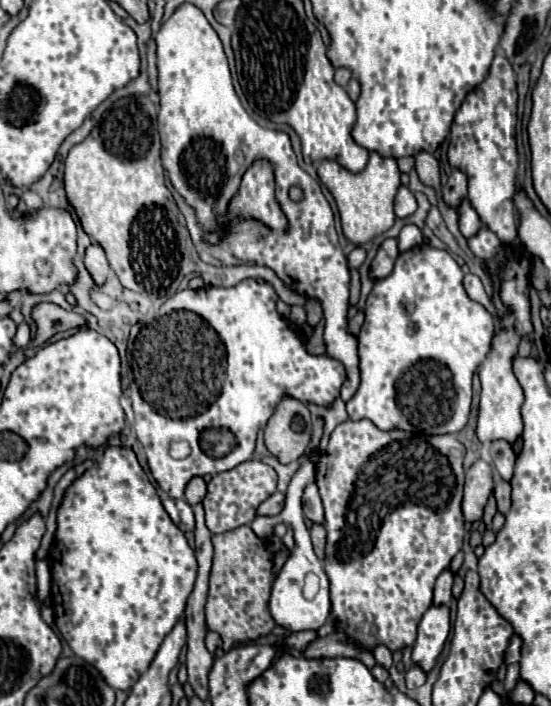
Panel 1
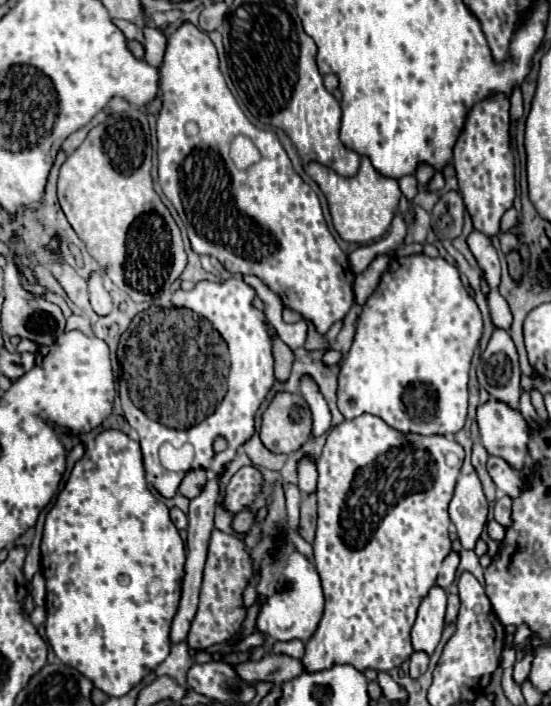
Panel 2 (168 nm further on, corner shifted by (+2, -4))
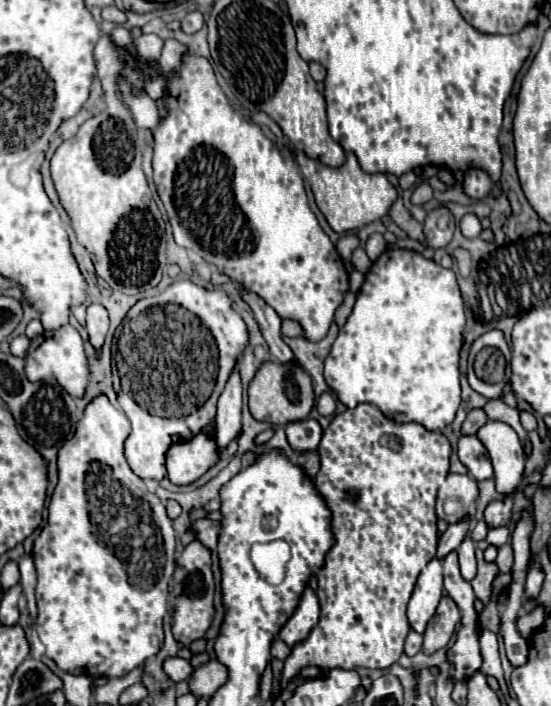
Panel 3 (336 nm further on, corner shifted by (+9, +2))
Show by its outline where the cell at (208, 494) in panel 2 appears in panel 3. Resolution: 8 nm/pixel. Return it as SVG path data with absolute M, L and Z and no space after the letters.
M237 368L233 370L223 394L217 404L217 426L215 426L215 442L217 452L223 454L231 440L237 438L241 430L241 380Z

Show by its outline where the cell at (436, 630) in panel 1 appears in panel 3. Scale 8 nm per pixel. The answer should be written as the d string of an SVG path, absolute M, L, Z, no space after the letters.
M433 558L425 570L421 572L413 596L407 606L407 618L415 632L423 634L429 620L433 618L437 604L443 596L443 576L441 576L441 560Z

